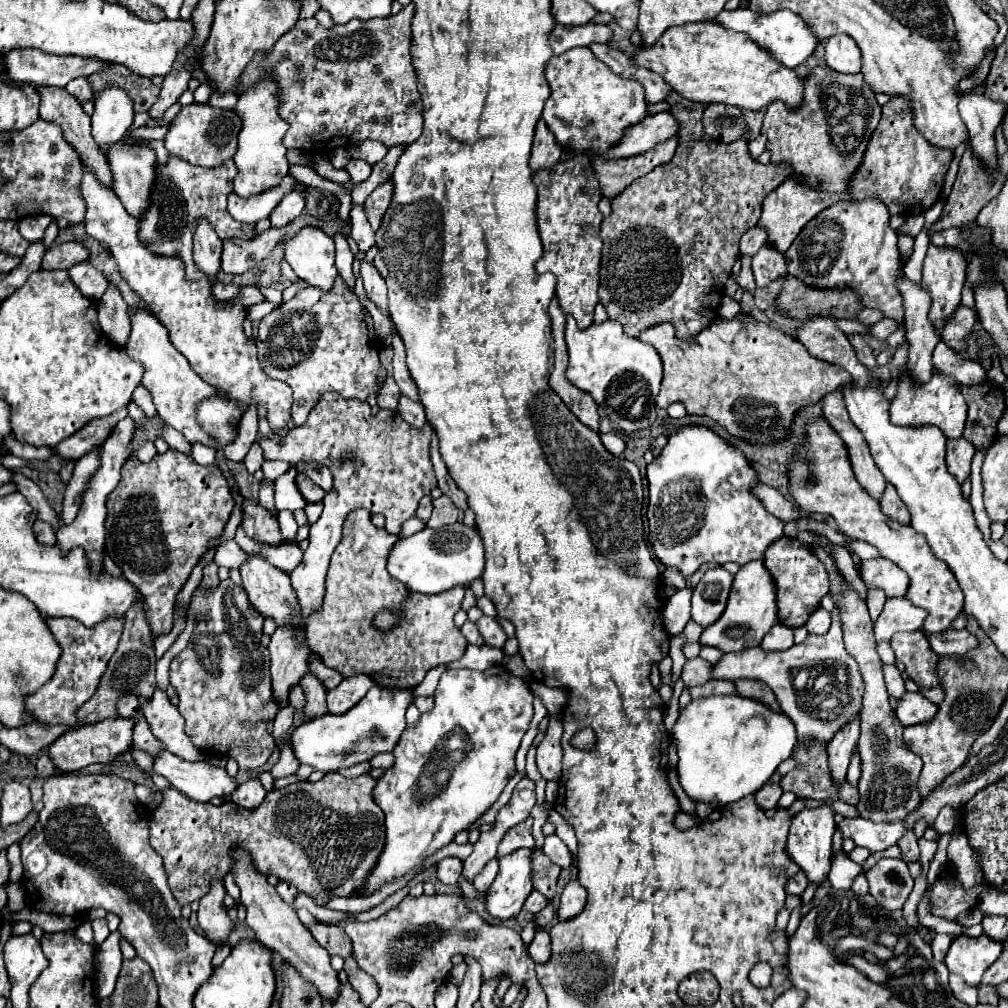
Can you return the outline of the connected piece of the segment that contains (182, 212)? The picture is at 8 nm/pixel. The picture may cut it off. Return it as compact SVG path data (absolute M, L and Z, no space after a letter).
M170 156L166 164L158 164L158 178L152 190L152 204L146 210L144 218L140 220L140 240L154 254L180 256L186 264L188 280L208 278L208 274L200 274L200 270L196 270L196 262L192 258L192 234L194 234L194 224L200 216L210 220L212 228L222 240L240 238L240 236L244 240L254 238L254 232L252 232L254 224L236 222L226 212L226 196L232 192L234 176L236 176L234 160L228 160L218 168L200 168L200 166L182 162L176 156Z

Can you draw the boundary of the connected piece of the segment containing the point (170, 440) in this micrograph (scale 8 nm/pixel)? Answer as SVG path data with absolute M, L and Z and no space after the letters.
M164 422L164 426L160 426L160 428L162 428L162 438L164 438L166 444L170 446L170 450L184 452L184 454L190 452L190 446L188 446L188 442L182 438L182 434L176 434L176 430L172 430L170 426L166 426L166 422Z

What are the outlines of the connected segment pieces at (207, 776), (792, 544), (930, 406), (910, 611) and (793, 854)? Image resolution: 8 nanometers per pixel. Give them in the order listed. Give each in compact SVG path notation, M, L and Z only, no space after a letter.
M170 752L156 756L154 772L162 774L174 788L196 802L210 802L216 796L230 796L236 790L236 778L230 778L224 768L208 762L184 762Z
M780 538L766 550L764 564L778 588L778 618L784 626L804 626L808 616L818 608L822 596L828 592L828 574L814 552L802 546L796 538Z
M906 366L898 370L898 386L896 396L890 402L890 422L896 426L924 426L934 424L938 426L948 438L960 438L967 420L967 404L960 390L960 382L944 374L940 370L932 370L932 378L928 382L916 382L912 374L908 374Z
M886 598L884 610L874 622L874 638L890 640L894 632L910 632L920 630L922 622L926 618L926 612L922 608L912 606L906 598Z
M836 798L824 800L822 806L818 808L804 808L798 816L794 816L792 826L790 826L790 834L788 834L788 854L790 858L806 872L810 882L820 884L824 880L824 876L830 870L830 856L832 856L832 834L836 830L836 822L834 822L834 810L830 806L830 802L834 802Z

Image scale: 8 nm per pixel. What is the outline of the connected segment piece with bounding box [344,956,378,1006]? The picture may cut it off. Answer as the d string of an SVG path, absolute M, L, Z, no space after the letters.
M352 956L346 958L346 966L344 966L348 978L350 978L350 984L352 988L356 988L356 992L360 994L364 1006L370 1006L378 994L378 986L376 986L376 980L370 976L370 974L364 974L364 970L360 970L354 962Z

